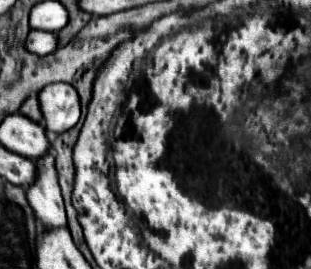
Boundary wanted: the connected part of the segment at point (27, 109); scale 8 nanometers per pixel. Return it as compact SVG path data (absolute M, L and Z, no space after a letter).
M38 97L34 99L26 99L26 103L22 103L22 115L26 115L28 119L36 121L36 123L42 123L42 111L40 111L40 103L38 103Z

